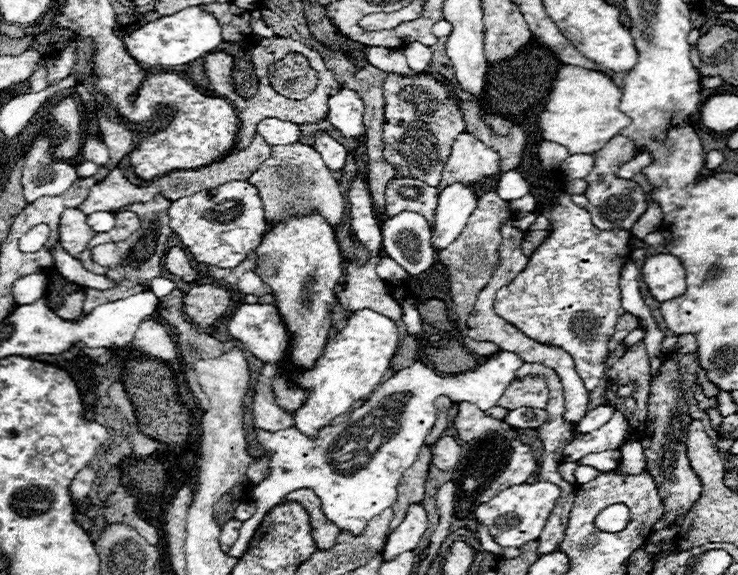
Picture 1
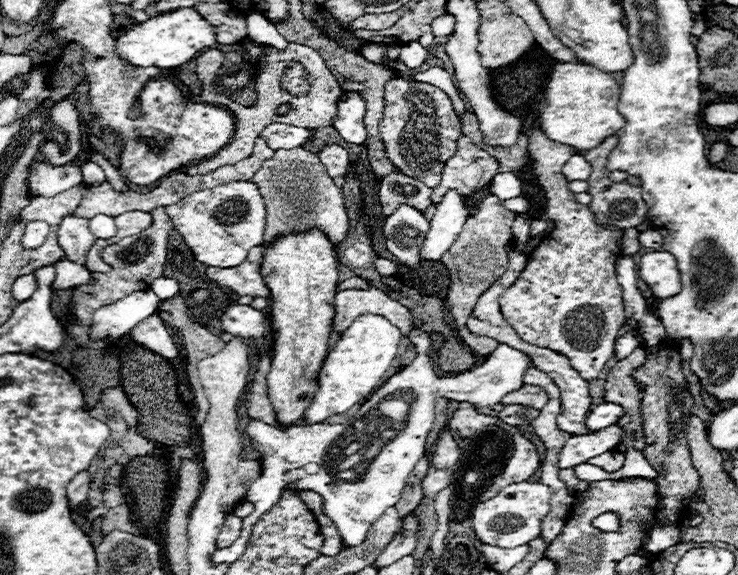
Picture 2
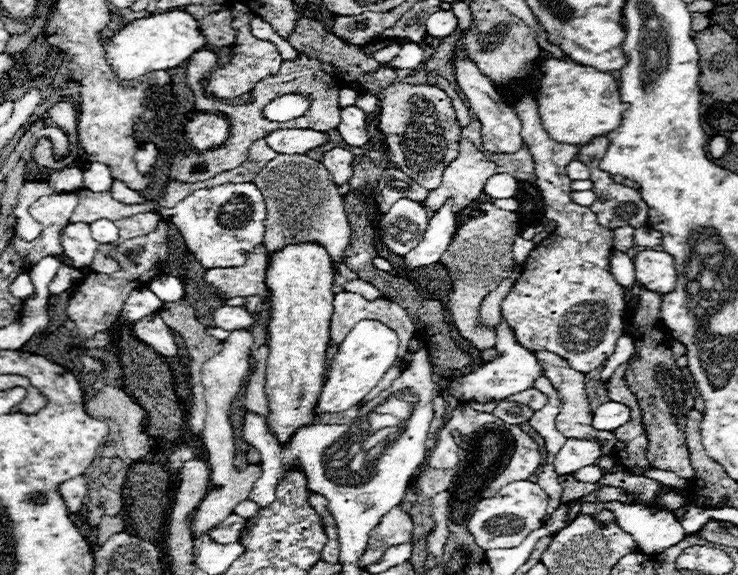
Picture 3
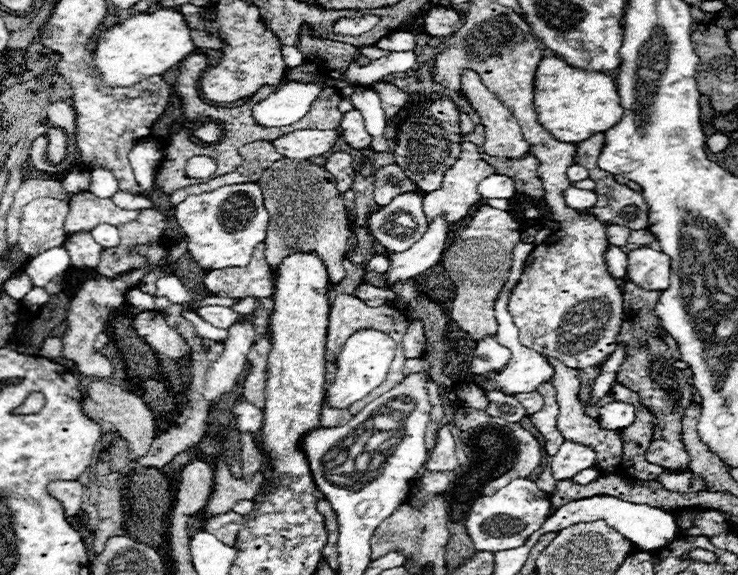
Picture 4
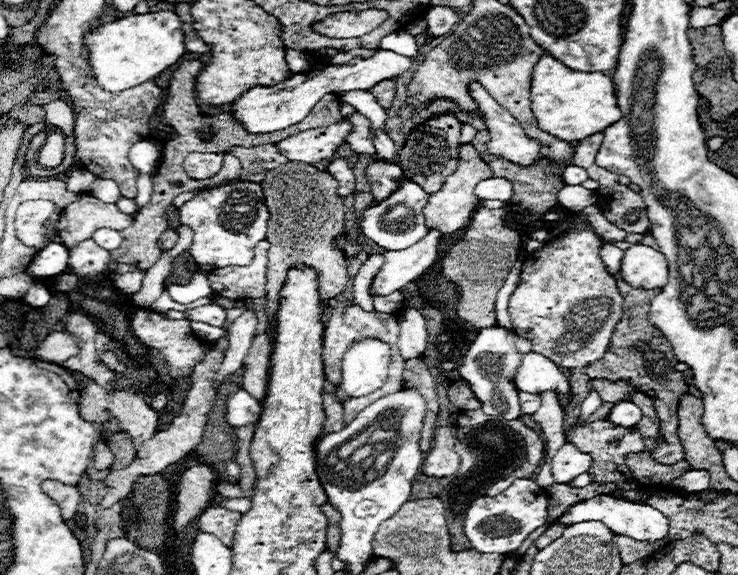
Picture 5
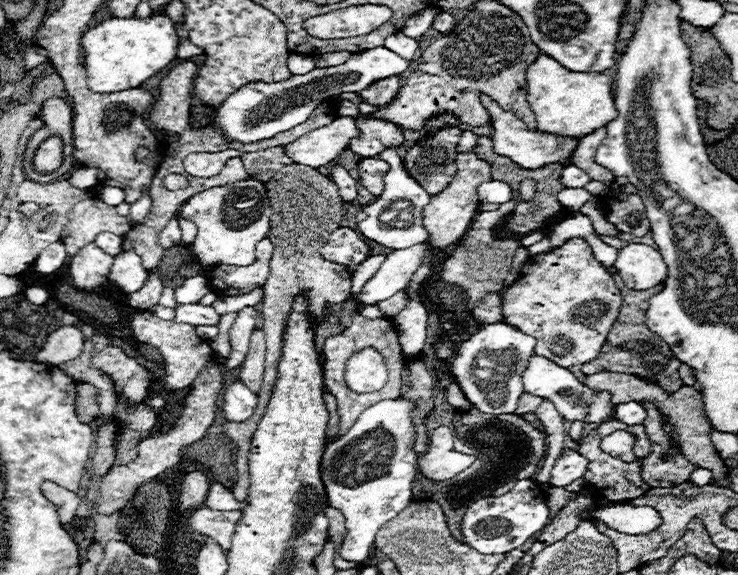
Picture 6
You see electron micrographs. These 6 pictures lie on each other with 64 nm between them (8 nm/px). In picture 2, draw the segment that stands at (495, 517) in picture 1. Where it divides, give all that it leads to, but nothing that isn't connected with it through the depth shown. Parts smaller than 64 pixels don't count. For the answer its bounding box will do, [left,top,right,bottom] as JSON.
[472,482,552,548]

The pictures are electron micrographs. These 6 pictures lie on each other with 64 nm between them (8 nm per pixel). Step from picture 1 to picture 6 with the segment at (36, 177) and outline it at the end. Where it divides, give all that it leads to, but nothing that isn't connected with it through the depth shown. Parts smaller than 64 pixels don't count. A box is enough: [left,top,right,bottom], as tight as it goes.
[68,168,98,190]

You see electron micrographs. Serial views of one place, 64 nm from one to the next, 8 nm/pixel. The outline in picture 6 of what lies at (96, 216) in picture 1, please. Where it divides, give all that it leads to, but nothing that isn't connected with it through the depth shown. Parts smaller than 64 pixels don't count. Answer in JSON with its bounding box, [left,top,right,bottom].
[96,232,122,254]

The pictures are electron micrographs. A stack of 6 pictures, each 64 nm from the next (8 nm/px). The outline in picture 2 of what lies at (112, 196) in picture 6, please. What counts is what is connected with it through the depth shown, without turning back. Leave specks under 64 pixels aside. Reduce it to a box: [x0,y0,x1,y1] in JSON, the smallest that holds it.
[80,162,106,186]

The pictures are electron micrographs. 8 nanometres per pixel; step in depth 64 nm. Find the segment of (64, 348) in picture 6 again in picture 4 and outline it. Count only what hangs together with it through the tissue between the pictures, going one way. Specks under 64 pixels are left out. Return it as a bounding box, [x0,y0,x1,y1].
[40,338,62,360]

